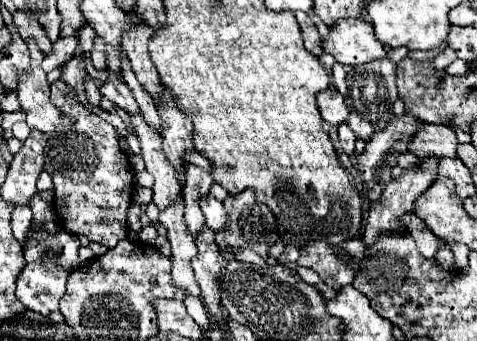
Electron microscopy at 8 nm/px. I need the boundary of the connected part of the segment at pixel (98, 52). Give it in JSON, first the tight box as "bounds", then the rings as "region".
{"bounds":[90,39,106,69],"region":[[[94,39],[94,47],[90,51],[90,57],[92,57],[92,63],[96,69],[104,69],[106,67],[106,55],[104,55],[104,43],[102,39]]]}

